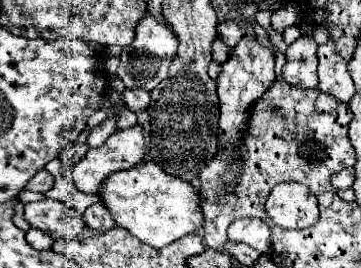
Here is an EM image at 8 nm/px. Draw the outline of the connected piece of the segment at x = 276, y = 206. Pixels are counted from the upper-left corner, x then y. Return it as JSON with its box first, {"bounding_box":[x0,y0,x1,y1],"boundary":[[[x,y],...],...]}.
{"bounding_box":[265,183,319,229],"boundary":[[[279,183],[273,187],[265,211],[271,223],[283,229],[303,229],[319,219],[317,197],[301,183]]]}

